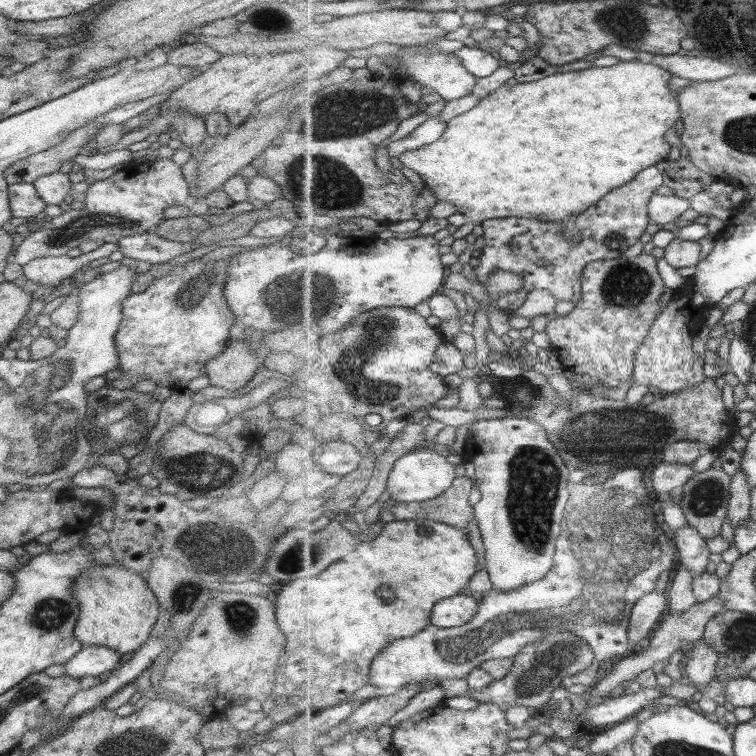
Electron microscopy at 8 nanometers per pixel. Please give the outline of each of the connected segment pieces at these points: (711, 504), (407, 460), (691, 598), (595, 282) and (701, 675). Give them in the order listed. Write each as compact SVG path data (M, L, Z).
M714 464L704 472L697 472L682 488L684 507L689 523L698 528L704 538L716 538L722 534L722 526L730 517L733 476Z
M427 447L408 453L396 463L389 480L388 491L396 501L426 502L448 492L458 478L456 465L450 463L447 456L442 456L436 450Z
M684 564L678 569L669 589L670 612L682 614L699 603L695 595L696 576Z
M652 253L590 263L584 275L584 300L571 313L551 321L547 328L562 368L588 374L609 388L633 380L639 350L670 304L662 302L667 287L664 279L658 258Z
M704 639L694 644L693 648L686 666L688 677L696 686L707 686L719 676L720 652Z

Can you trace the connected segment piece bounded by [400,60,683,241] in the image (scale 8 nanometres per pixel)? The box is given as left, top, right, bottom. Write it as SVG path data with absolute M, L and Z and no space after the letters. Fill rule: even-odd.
M620 61L611 67L592 67L558 73L536 82L518 83L516 86L506 85L483 100L474 110L453 118L448 123L445 135L425 148L411 151L400 157L403 165L421 176L428 189L436 193L440 201L452 203L457 211L469 218L475 225L484 225L488 220L521 217L528 219L544 219L559 225L560 232L569 240L583 240L583 232L578 228L578 217L596 207L601 200L613 191L631 184L642 172L668 160L672 152L672 143L667 140L669 132L683 118L683 109L678 94L671 89L670 79L674 76L669 70L654 63Z

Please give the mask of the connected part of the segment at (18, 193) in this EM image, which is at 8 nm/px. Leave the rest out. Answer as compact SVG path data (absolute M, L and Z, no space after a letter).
M15 183L9 186L10 211L15 218L32 218L44 212L46 203L37 194L32 183Z

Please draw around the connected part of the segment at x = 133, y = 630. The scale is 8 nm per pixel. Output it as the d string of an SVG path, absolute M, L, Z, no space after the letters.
M92 565L77 576L71 593L79 602L74 637L83 646L112 648L125 658L147 642L158 620L159 604L153 590L147 585L147 579L124 566Z

